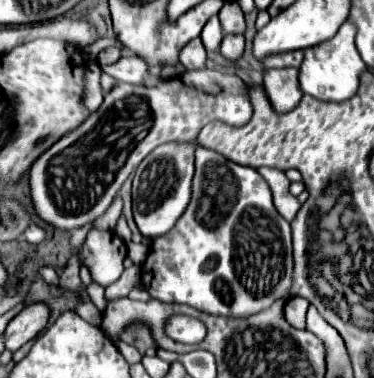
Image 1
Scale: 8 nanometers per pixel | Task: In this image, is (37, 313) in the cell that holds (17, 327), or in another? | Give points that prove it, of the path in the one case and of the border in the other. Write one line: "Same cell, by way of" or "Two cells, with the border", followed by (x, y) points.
Same cell, by way of (26, 321)

